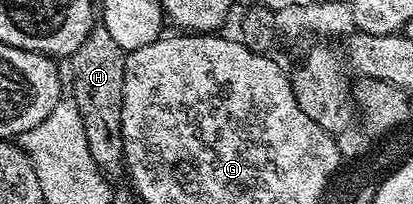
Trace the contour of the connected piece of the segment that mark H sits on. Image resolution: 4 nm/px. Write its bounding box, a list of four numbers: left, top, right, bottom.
[68,26,127,175]

